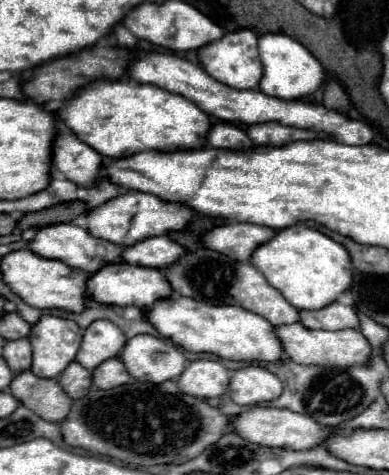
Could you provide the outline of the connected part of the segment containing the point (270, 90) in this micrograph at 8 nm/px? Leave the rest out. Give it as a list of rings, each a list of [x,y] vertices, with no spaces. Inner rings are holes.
[[[261,34],[257,48],[263,66],[263,76],[259,80],[259,90],[263,94],[281,100],[297,100],[321,88],[321,80],[325,80],[323,68],[301,42],[287,34]]]

